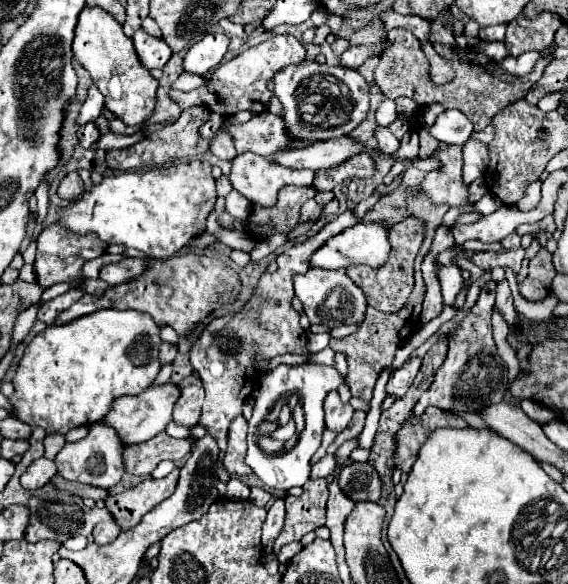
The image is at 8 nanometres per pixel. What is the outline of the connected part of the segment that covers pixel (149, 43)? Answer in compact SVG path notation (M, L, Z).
M142 28L134 32L132 36L134 40L134 46L136 46L136 52L140 56L140 62L152 70L152 68L164 68L164 64L170 60L172 56L172 50L170 46L164 42L164 38L156 38L156 36L150 36L148 32L144 32Z

